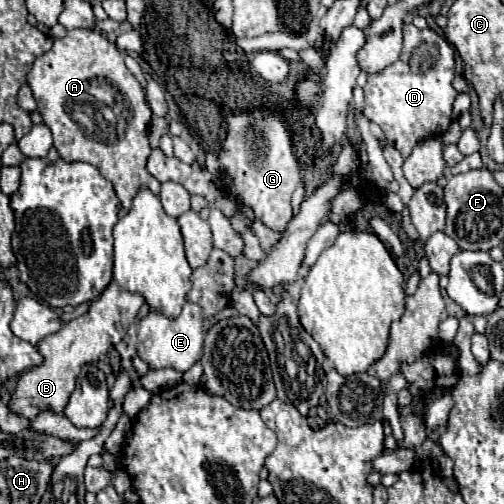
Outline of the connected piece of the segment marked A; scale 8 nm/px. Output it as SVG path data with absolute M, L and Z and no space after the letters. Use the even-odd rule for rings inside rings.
M74 29L62 39L54 39L52 49L34 61L28 73L28 85L62 159L84 161L98 167L100 173L112 181L124 209L130 209L142 185L154 195L160 193L160 183L152 175L148 177L146 171L146 159L150 155L146 131L152 119L146 91L126 69L124 55L110 45L106 37L92 29ZM96 89L120 89L116 95L116 101L120 99L120 117L114 127L110 125L112 121L104 117L104 109L114 105L104 103L106 97L96 93Z

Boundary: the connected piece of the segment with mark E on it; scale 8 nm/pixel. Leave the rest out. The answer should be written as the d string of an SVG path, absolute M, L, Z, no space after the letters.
M186 301L180 317L174 319L174 321L170 321L168 317L152 311L152 313L148 313L148 315L138 323L138 341L136 341L138 357L148 363L150 371L162 369L162 367L172 367L172 369L184 373L184 371L188 371L194 363L200 361L204 335L206 335L206 333L204 333L202 309L200 309L196 303L192 303L192 301Z

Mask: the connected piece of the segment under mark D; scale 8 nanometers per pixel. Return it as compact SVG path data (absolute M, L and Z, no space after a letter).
M406 21L406 27L402 29L404 47L398 61L380 73L368 75L368 83L364 87L364 115L378 123L386 139L402 153L402 157L406 157L418 141L444 135L452 123L452 103L458 91L452 87L456 61L454 49L448 41L430 27L418 29L410 21Z

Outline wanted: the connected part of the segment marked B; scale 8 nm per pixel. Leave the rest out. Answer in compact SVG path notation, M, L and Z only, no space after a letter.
M112 281L106 287L106 291L96 301L92 301L92 307L86 315L64 323L64 327L60 331L56 331L40 341L38 349L44 355L44 363L18 377L16 391L8 405L10 411L18 413L22 417L28 417L28 419L34 419L44 409L62 413L68 403L70 393L74 391L74 383L80 373L80 367L86 363L102 361L106 357L106 353L114 348L114 342L120 342L123 339L128 327L134 323L136 313L142 305L144 305L144 299L140 295L126 293L126 291L118 289L118 285Z

